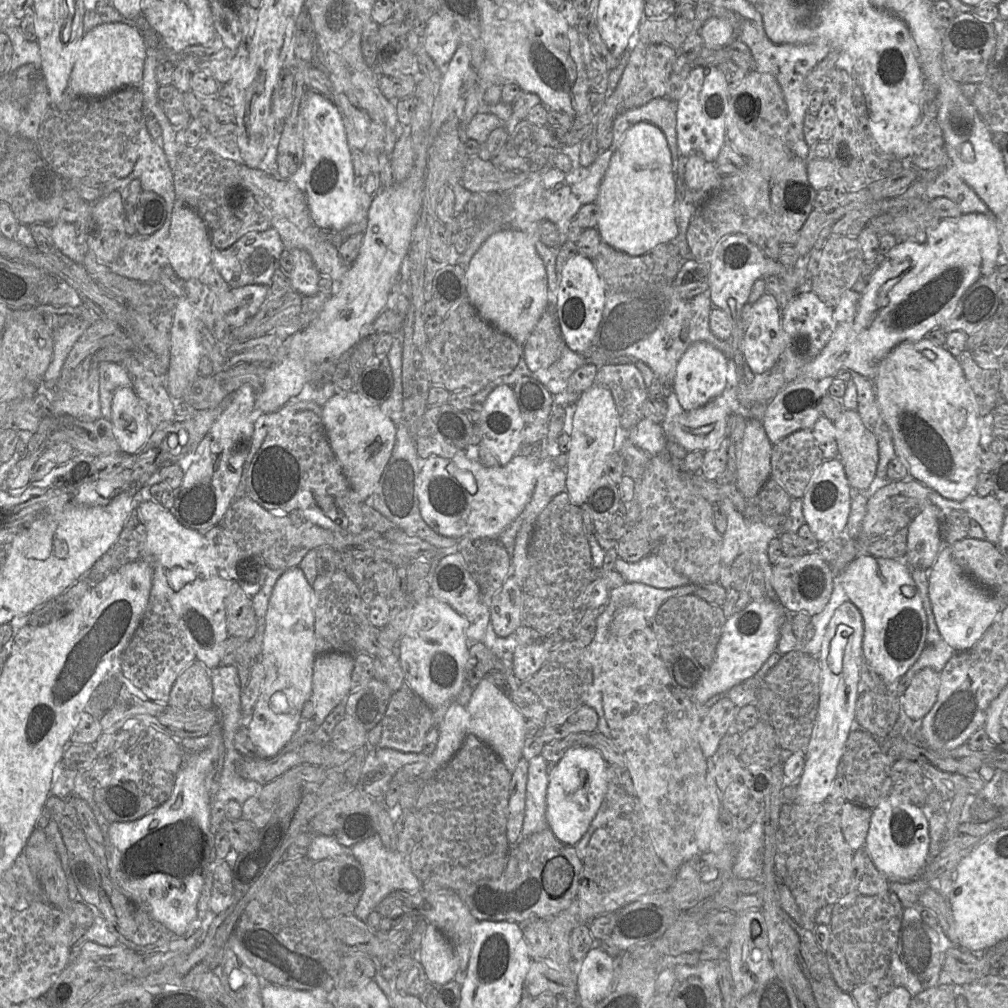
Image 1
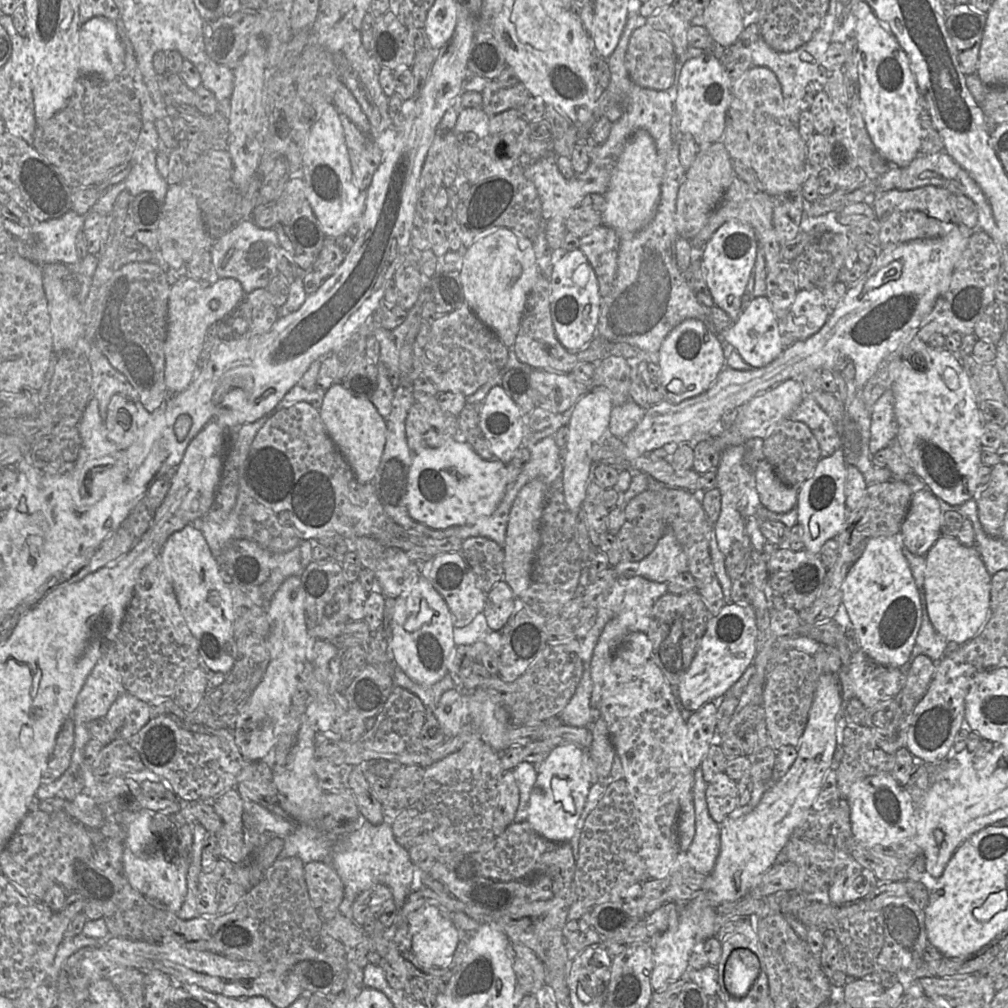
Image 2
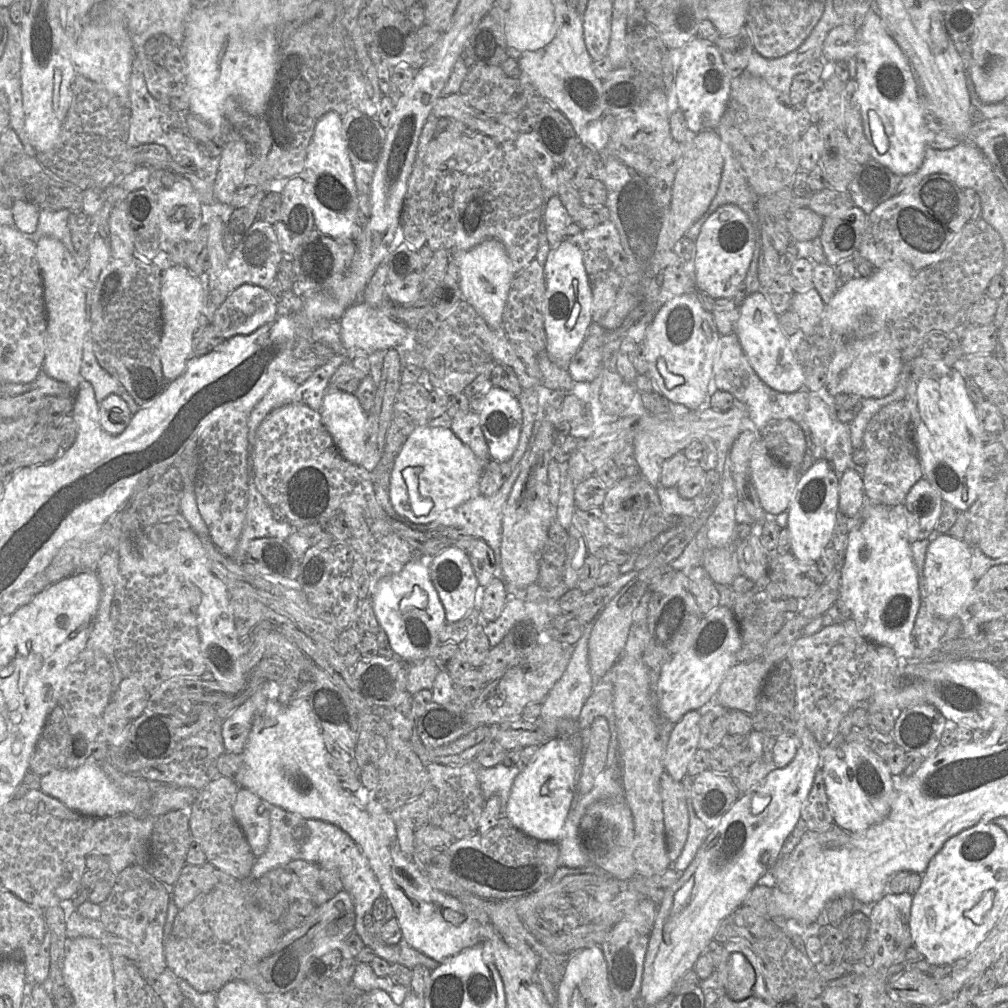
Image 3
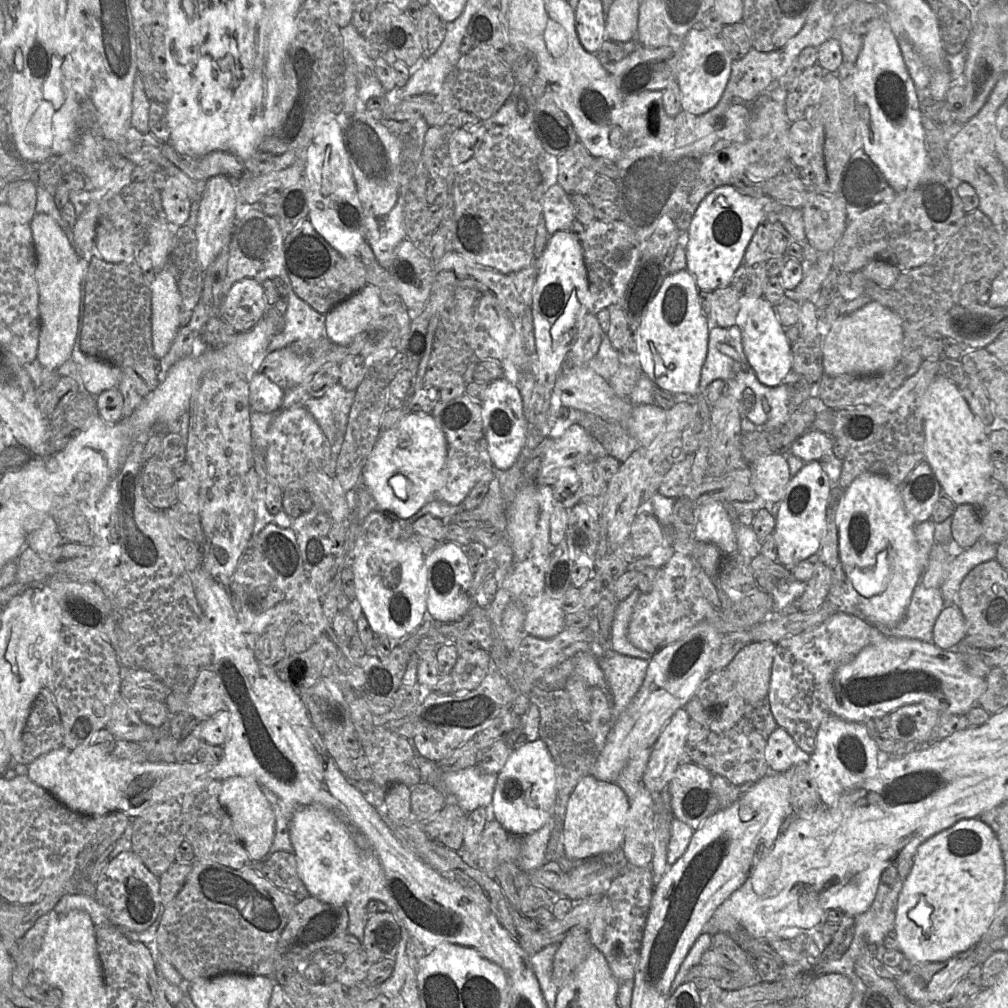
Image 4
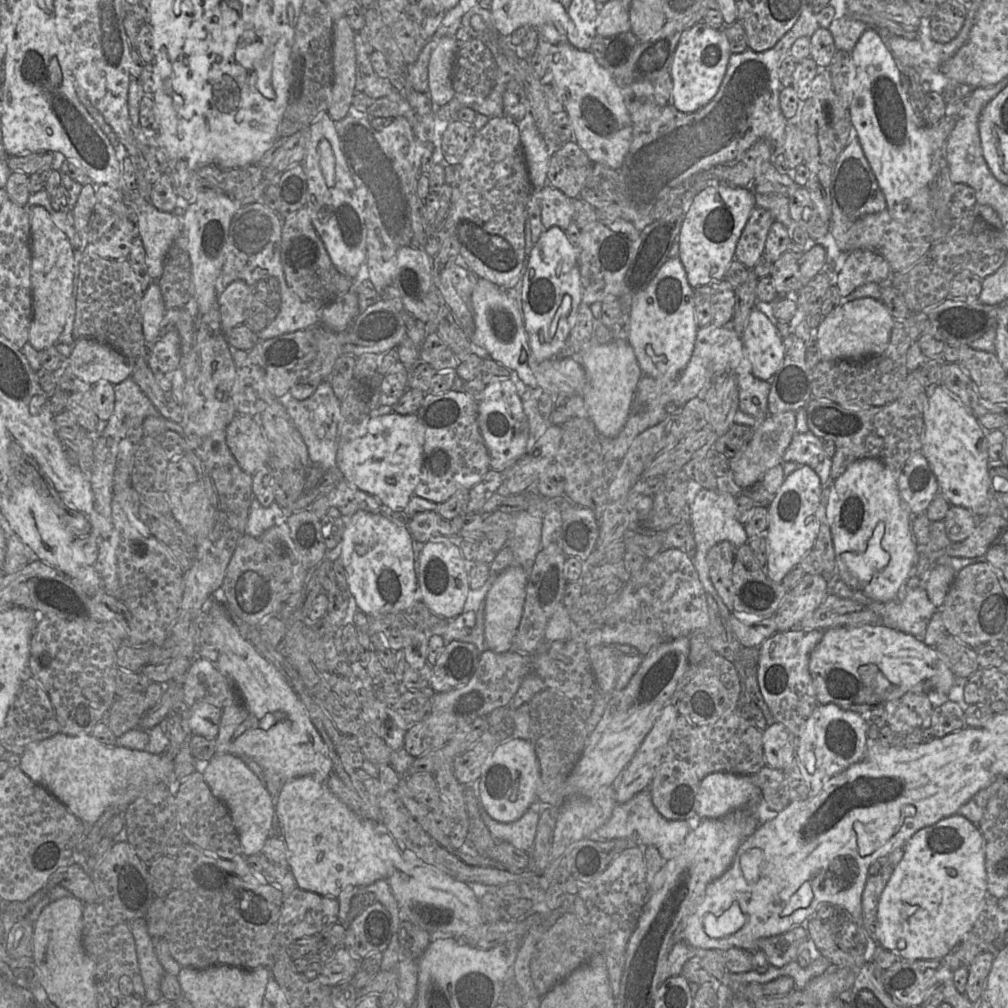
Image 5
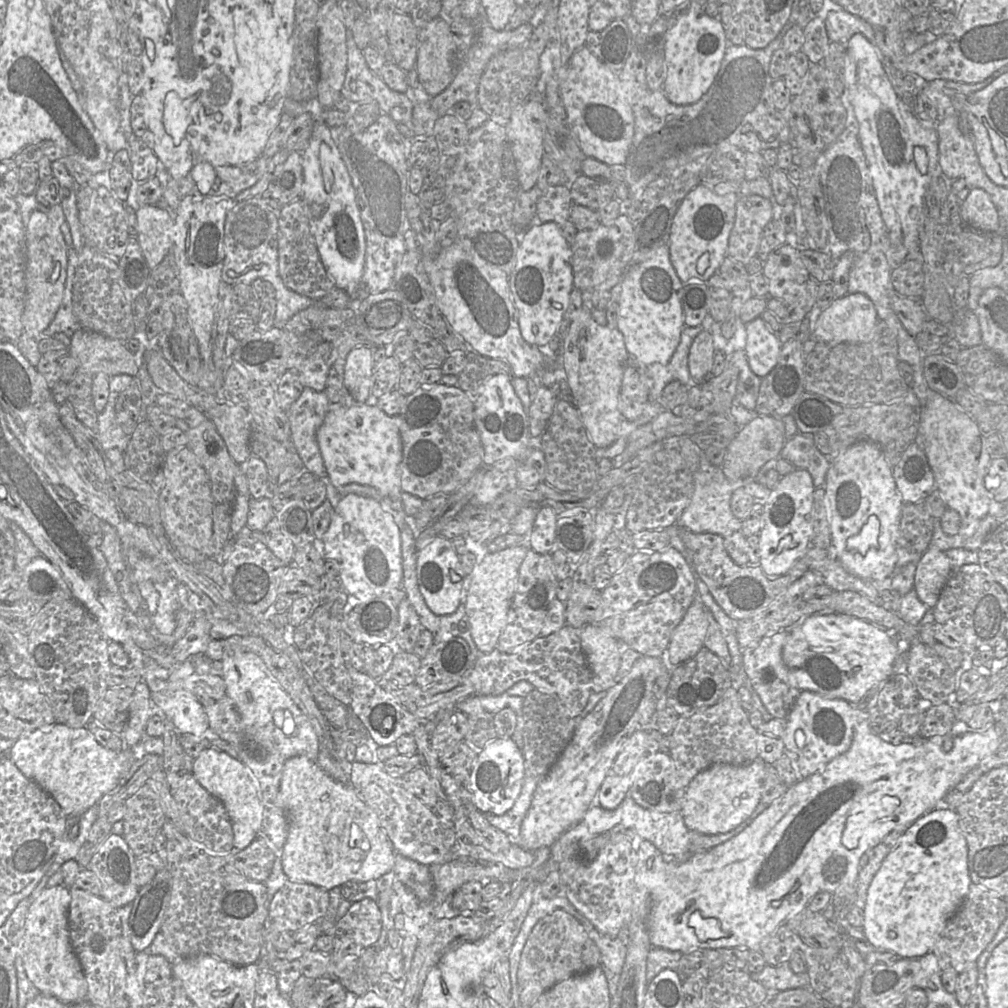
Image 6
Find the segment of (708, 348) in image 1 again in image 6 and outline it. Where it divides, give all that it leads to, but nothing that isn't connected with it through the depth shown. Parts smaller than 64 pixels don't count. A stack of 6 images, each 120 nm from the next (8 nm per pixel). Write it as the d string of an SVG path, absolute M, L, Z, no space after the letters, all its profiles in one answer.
M662 245L649 251L637 251L636 249L620 284L621 292L617 302L617 329L624 338L629 356L647 366L652 363L667 364L680 342L681 332L685 327L680 302L680 289L683 283L671 262L668 246Z

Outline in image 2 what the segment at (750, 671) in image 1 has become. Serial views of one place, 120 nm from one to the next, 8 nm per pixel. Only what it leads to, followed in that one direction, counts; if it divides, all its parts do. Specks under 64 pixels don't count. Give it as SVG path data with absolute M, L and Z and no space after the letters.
M727 603L710 621L689 669L676 687L682 707L693 712L709 702L718 703L754 663L758 640L759 630L752 604Z

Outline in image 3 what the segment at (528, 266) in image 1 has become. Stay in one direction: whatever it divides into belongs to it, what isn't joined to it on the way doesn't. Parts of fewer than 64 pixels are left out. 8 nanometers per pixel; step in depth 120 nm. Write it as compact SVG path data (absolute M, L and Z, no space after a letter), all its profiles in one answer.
M488 239L465 253L457 253L459 284L463 299L469 303L486 324L497 331L502 329L502 315L515 272L501 242Z

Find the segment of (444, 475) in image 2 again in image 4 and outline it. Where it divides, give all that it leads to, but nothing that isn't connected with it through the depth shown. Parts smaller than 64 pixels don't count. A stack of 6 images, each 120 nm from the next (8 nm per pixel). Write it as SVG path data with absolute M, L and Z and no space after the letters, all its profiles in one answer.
M407 414L396 426L383 430L362 472L362 484L383 511L409 520L435 499L447 479L447 442L431 414Z

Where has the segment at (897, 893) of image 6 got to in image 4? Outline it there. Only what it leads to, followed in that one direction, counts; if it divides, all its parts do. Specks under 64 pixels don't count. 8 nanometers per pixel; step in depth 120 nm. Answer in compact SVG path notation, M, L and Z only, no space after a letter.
M979 818L961 819L916 850L895 916L898 949L906 959L946 962L976 945L1004 899L1005 864L994 831Z

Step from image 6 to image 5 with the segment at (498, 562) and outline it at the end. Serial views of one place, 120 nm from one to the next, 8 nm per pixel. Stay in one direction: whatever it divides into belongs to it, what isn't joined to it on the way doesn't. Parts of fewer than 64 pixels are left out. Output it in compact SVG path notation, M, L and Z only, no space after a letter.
M510 566L488 581L488 590L483 603L484 635L489 650L502 653L512 650L525 602L527 572L520 566Z

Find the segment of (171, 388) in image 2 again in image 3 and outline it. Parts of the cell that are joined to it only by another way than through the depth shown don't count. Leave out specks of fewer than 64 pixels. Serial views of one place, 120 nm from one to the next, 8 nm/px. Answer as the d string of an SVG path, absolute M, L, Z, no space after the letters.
M173 265L162 275L161 310L162 335L160 358L167 383L179 378L185 371L190 358L194 356L194 339L198 328L206 327L209 321L202 314L206 296L203 278L193 275L184 265Z

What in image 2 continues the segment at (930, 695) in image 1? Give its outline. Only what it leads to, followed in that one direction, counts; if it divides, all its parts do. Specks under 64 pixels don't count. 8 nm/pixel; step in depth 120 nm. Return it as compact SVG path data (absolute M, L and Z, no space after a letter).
M926 655L917 656L908 672L904 677L899 692L902 690L904 694L911 697L918 703L926 694L928 687L934 677L936 671L936 663Z

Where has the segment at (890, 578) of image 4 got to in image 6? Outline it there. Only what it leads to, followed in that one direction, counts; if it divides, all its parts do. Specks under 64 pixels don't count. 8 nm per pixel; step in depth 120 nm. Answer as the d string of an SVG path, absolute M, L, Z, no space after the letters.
M859 441L830 463L826 475L825 491L829 500L829 524L837 558L851 573L869 580L883 580L890 577L895 571L897 562L896 547L904 501L896 487L892 468L878 445L870 441Z

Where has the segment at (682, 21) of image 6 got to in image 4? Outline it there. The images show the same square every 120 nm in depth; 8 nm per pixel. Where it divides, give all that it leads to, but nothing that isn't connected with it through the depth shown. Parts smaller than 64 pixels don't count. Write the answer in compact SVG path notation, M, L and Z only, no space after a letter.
M692 29L683 40L682 53L677 66L677 84L681 94L682 111L702 115L720 101L731 76L733 60L720 36L705 30Z

